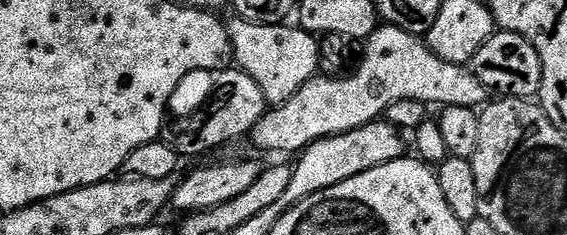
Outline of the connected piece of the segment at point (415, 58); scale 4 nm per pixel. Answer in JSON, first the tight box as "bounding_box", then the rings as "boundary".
{"bounding_box":[249,23,488,154],"boundary":[[[383,23],[374,29],[364,42],[363,50],[360,52],[360,59],[356,67],[349,74],[318,74],[313,80],[300,86],[292,98],[283,104],[275,104],[256,122],[256,126],[251,130],[249,139],[254,140],[254,144],[262,152],[294,152],[301,154],[312,142],[320,138],[328,138],[336,134],[344,134],[348,130],[356,130],[360,126],[368,126],[375,123],[385,114],[388,106],[400,102],[401,99],[414,99],[418,103],[427,106],[464,106],[465,108],[481,107],[488,98],[488,93],[483,84],[474,76],[473,71],[466,66],[444,62],[434,51],[425,39],[413,36],[402,28],[397,28],[395,24]]]}

